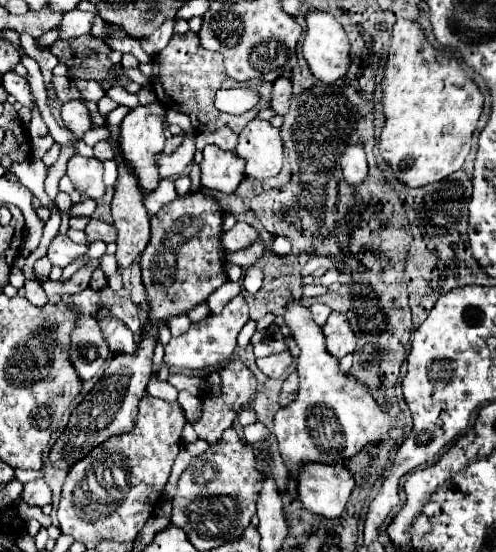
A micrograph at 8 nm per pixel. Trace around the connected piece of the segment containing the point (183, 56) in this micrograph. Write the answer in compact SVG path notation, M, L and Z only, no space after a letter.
M185 33L185 35L173 35L169 45L155 57L153 63L153 91L159 99L159 103L167 109L173 111L181 111L185 115L189 115L191 123L195 129L205 129L205 131L217 131L221 127L229 127L235 133L241 133L243 127L257 117L263 109L271 107L271 87L267 87L267 95L261 95L261 103L257 107L257 111L247 111L239 117L235 115L227 115L215 109L213 105L213 97L215 91L219 89L233 89L239 87L239 83L235 79L231 79L225 73L225 65L223 65L223 55L217 51L207 51L201 47L199 35L197 33Z

